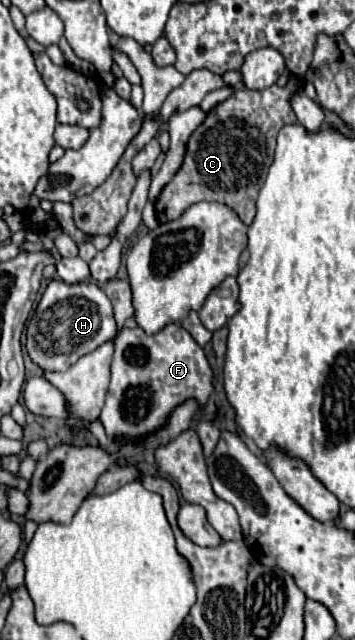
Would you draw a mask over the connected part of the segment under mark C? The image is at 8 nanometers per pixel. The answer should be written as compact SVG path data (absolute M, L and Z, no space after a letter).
M292 74L284 88L274 84L266 90L236 90L228 100L212 108L206 120L192 132L180 170L154 202L158 222L172 222L180 218L188 206L214 200L228 204L244 224L252 224L260 184L274 160L276 134L280 128L298 122L290 100L302 90L302 84L304 80Z

